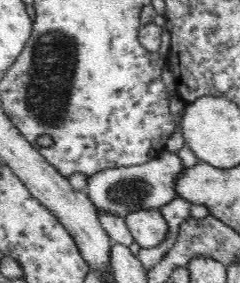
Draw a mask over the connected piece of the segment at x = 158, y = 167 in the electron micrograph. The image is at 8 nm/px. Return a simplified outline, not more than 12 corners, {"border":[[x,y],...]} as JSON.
{"border":[[164,151],[146,163],[106,167],[86,192],[104,213],[160,209],[184,163]]}

